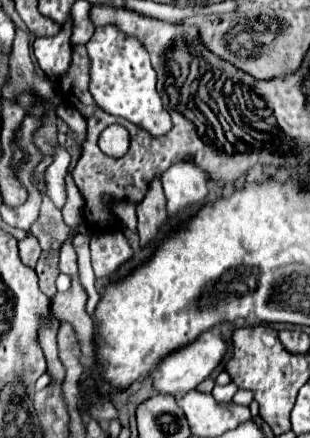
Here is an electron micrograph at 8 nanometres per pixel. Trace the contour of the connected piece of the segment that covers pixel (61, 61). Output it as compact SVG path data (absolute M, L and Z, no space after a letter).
M72 20L66 26L62 26L62 30L56 36L36 38L34 42L34 56L38 60L38 66L50 80L60 80L70 68L72 62L70 34Z

